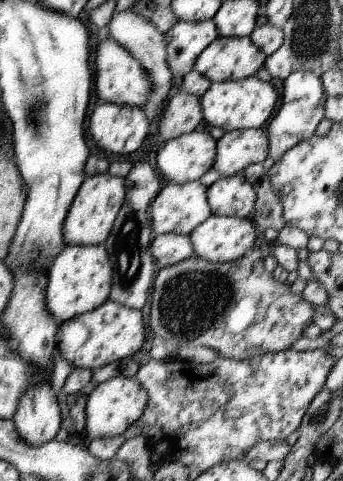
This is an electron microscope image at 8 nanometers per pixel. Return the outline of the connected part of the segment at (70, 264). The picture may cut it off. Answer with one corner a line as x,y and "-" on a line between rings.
104,244
95,246
65,245
55,257
46,274
45,304
59,321
65,322
80,314
91,312
109,299
113,284
113,266

